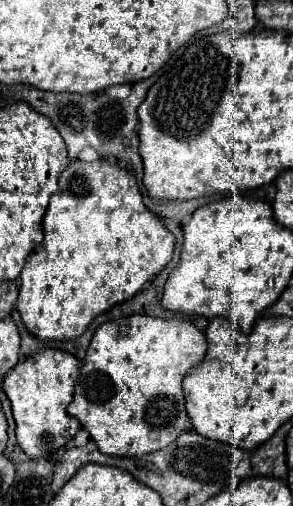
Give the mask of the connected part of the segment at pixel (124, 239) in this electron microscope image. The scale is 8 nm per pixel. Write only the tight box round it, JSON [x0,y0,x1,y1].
[17,159,175,341]

